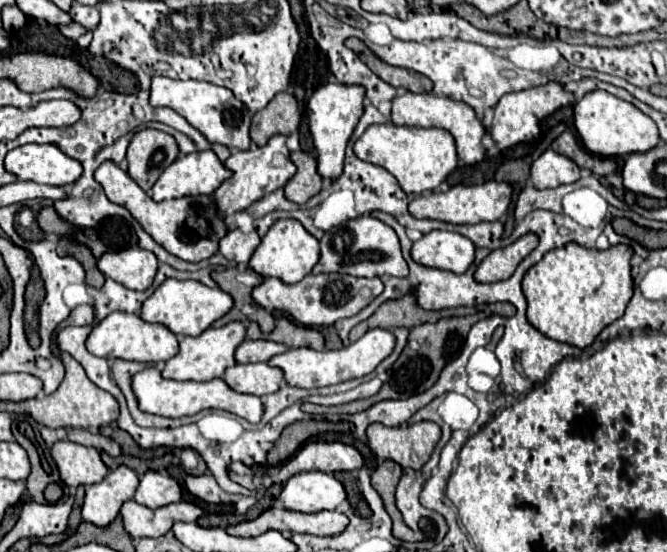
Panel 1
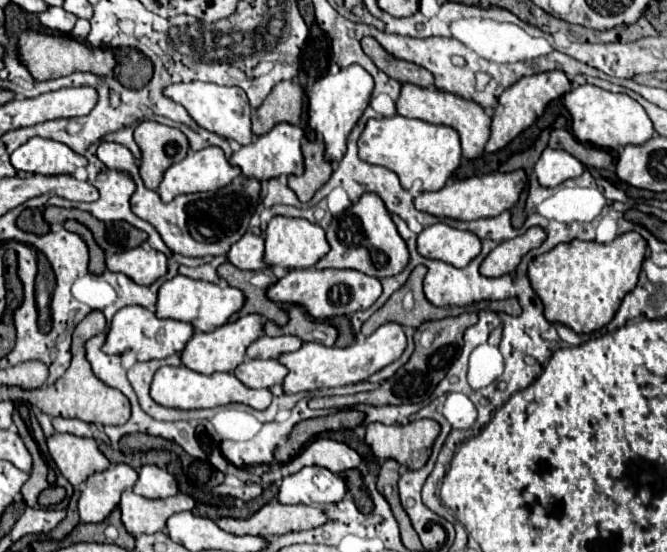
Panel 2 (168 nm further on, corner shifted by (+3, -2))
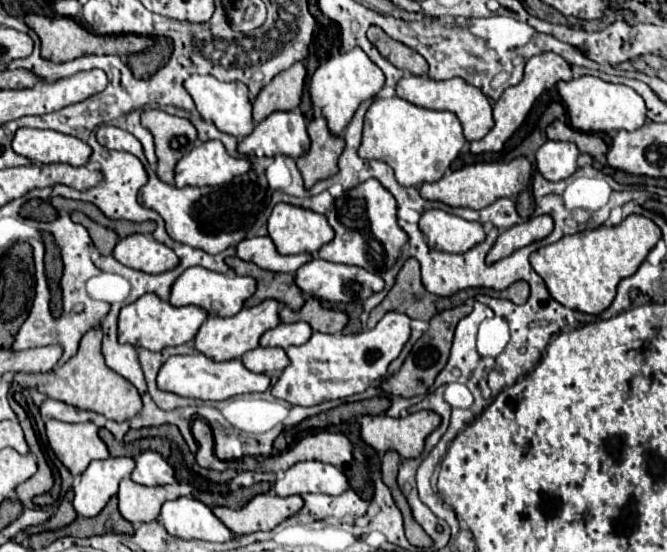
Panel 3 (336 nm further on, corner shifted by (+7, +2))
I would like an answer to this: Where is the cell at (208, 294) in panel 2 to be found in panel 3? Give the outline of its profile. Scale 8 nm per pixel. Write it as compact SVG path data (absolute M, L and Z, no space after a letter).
M188 267L178 279L172 283L170 289L170 299L168 303L174 307L184 307L184 305L196 305L208 313L208 317L230 317L236 315L244 301L256 291L256 281L252 277L240 277L234 273L214 273L204 267Z

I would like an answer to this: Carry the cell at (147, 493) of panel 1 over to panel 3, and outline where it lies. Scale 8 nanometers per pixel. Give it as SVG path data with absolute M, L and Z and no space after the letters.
M144 451L136 459L132 481L146 487L158 487L158 485L170 485L176 479L174 479L174 469L160 457L160 453Z

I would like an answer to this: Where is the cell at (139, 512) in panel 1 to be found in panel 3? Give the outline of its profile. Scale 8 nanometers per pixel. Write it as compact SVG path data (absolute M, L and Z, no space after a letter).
M122 479L118 499L120 515L134 527L156 521L162 503L178 497L188 497L192 487L188 483L172 483L170 487L142 487L132 479Z

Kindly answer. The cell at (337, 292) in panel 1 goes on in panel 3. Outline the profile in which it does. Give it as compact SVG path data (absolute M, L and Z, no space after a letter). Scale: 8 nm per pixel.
M314 257L312 261L308 261L300 267L294 275L294 283L302 293L310 293L326 303L332 303L332 305L350 303L350 301L366 301L370 295L384 289L384 281L380 275L374 275L374 273L370 273L362 267L354 267L354 265L330 263L320 257Z

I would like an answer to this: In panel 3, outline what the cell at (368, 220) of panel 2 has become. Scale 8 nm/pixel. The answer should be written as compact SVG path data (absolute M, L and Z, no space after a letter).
M368 179L346 191L334 201L334 207L326 213L326 219L334 229L334 239L318 251L318 257L324 261L356 265L376 275L384 275L394 267L402 245L408 241L408 235L400 229L396 219L394 197L376 179Z

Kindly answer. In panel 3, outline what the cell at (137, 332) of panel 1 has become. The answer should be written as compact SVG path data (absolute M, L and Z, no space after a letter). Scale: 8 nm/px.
M142 295L130 305L124 305L118 315L118 341L130 343L134 347L142 347L148 351L162 351L170 345L182 345L192 341L198 327L206 319L206 311L200 307L172 307L166 301L160 301L156 295Z

